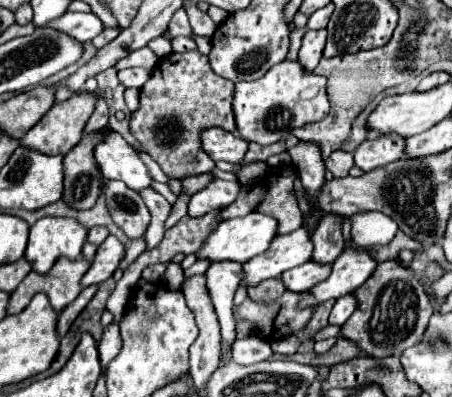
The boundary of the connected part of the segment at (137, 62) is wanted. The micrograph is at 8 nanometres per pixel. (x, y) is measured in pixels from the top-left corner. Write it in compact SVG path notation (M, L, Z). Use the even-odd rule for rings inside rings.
M141 48L141 50L137 50L137 52L133 52L133 54L129 54L129 56L125 56L125 58L121 58L115 66L119 68L119 70L123 70L123 68L133 68L133 66L143 66L143 68L153 68L153 64L157 64L157 54L155 52L151 52L151 48Z

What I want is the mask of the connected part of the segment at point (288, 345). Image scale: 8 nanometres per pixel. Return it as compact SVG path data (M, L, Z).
M287 336L287 338L283 338L283 340L277 340L277 342L271 342L271 348L275 350L275 352L279 352L279 354L295 354L297 352L297 348L299 348L299 340L297 340L297 336Z

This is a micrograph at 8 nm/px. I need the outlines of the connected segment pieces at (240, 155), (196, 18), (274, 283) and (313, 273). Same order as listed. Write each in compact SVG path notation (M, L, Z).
M209 128L201 134L201 142L203 142L203 150L217 162L217 160L225 160L225 162L233 162L239 164L245 158L245 152L249 148L249 144L245 140L241 140L239 136L223 130L223 128Z
M187 4L185 6L185 10L187 10L187 14L189 14L189 22L191 22L191 28L193 28L193 32L197 34L197 36L213 36L213 32L215 32L215 24L213 24L213 20L205 14L205 12L201 12L195 4Z
M271 278L271 280L263 280L261 284L253 286L247 290L249 296L253 300L263 300L263 302L271 302L275 298L279 298L285 292L285 286L281 284L279 278Z
M309 260L309 262L305 262L297 268L291 268L291 270L283 272L281 280L287 286L287 290L305 292L305 290L313 288L315 284L319 284L321 280L327 280L329 278L329 268L331 268L331 264L313 264Z

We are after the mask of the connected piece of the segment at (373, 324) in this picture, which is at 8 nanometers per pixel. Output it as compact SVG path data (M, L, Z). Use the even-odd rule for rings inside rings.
M393 260L381 262L375 274L357 288L359 306L351 314L351 318L341 326L341 336L347 340L355 340L363 352L371 358L385 358L385 356L401 356L409 346L415 346L433 314L433 306L429 296L425 294L421 282L415 274L407 268L401 268Z

